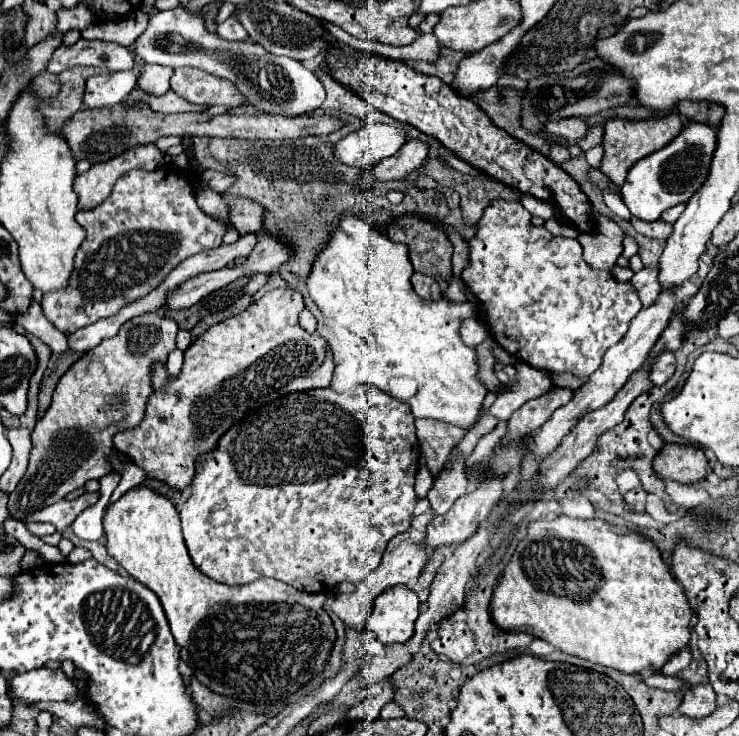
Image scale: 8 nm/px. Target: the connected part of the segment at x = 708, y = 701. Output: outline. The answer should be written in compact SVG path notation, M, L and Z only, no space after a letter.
M709 683L707 685L695 685L695 687L685 691L685 697L683 697L679 711L681 711L681 715L689 715L689 717L711 715L717 707L715 699L717 699L717 695Z

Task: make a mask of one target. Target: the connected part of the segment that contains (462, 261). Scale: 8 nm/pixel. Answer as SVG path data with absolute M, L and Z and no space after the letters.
M445 227L445 231L447 231L447 235L449 235L449 239L453 241L453 247L455 247L455 253L453 253L453 275L457 279L461 279L463 269L469 265L469 245L461 235L455 235L451 231L451 227Z

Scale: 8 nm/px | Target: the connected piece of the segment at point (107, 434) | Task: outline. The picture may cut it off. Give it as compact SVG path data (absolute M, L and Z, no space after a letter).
M159 313L155 315L141 315L139 319L129 319L123 323L119 333L111 339L105 339L99 343L95 349L87 351L81 355L69 369L67 373L59 379L51 407L47 413L37 421L33 429L33 449L29 457L29 469L25 477L19 481L15 491L9 495L9 515L13 519L23 521L31 513L49 507L57 501L61 501L69 491L79 489L85 485L89 479L101 479L103 475L111 473L111 465L107 457L113 453L113 435L135 427L147 405L147 397L151 395L151 365L157 361L167 361L167 355L177 347L175 337L177 337L179 327L175 325L175 319L167 319Z

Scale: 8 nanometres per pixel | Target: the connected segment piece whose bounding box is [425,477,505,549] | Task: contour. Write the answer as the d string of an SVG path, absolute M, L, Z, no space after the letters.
M505 477L503 479L485 479L483 483L479 483L477 485L477 489L473 489L473 491L469 491L467 495L463 495L463 497L459 497L457 501L455 501L455 505L445 513L445 515L437 515L431 523L429 523L429 535L427 535L427 543L429 543L429 547L431 549L435 549L435 547L439 547L439 545L449 545L449 543L455 543L455 541L465 541L465 539L469 539L473 533L475 533L475 529L479 529L483 523L485 523L485 519L487 519L487 515L489 515L489 511L491 511L491 507L495 507L499 501L501 501L501 497L503 497L503 481L505 481Z

